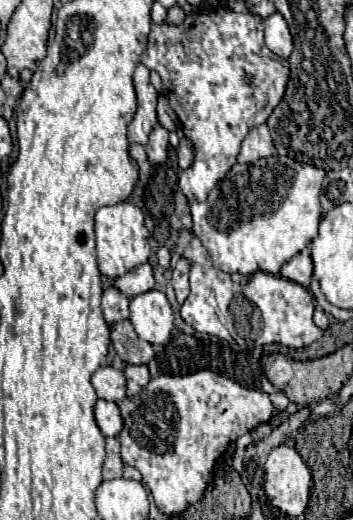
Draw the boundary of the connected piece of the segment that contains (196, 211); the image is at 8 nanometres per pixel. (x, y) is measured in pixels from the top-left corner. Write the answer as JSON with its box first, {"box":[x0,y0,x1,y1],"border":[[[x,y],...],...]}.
{"box":[190,155,324,275],"border":[[[280,155],[260,159],[252,165],[236,163],[228,171],[224,181],[216,189],[212,189],[208,201],[190,203],[190,213],[194,221],[192,231],[210,253],[216,269],[240,275],[252,275],[256,271],[278,275],[282,265],[288,263],[296,253],[306,249],[306,245],[318,233],[318,223],[320,223],[318,193],[322,187],[322,179],[324,179],[322,169],[316,169],[312,165],[302,165],[290,157],[280,157]]]}

